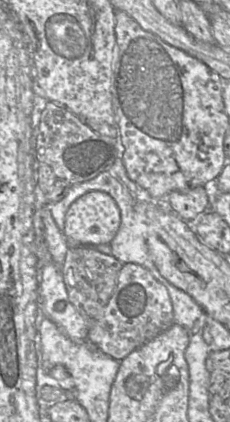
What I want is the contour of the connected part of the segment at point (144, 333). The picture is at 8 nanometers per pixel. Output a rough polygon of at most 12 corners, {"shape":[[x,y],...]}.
{"shape":[[124,264],[87,341],[121,361],[174,323],[166,287]]}

